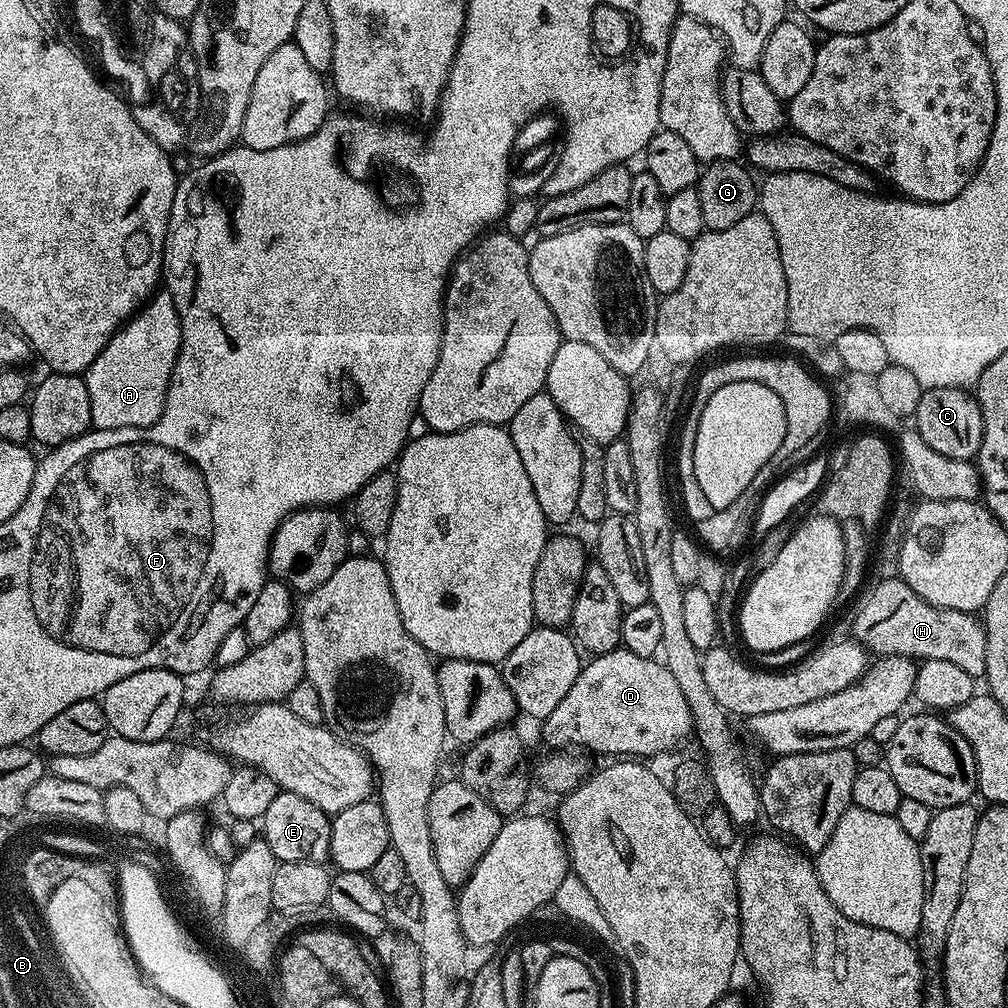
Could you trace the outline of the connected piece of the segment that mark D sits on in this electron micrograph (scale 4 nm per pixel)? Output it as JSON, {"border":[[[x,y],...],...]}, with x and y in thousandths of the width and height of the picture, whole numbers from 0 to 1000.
{"border":[[[618,641],[608,647],[588,650],[587,655],[576,662],[569,681],[562,688],[562,692],[554,696],[550,708],[539,711],[540,738],[544,744],[578,744],[596,746],[603,752],[643,752],[667,746],[682,730],[688,726],[687,705],[673,681],[667,666],[654,654],[642,651],[633,653]]]}

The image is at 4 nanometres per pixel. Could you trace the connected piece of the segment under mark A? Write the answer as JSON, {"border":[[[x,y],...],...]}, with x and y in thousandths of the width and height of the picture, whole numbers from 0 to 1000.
{"border":[[[165,288],[154,291],[105,339],[101,351],[82,370],[89,391],[91,425],[121,427],[150,425],[163,406],[173,359],[181,339],[181,323],[173,296]]]}

